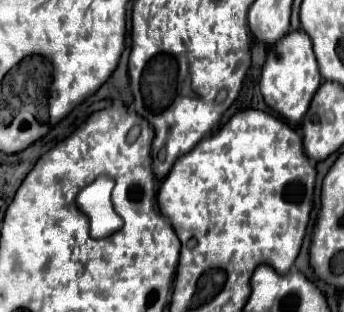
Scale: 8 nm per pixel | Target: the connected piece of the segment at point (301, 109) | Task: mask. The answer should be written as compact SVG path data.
M290 30L284 38L270 46L260 76L260 92L264 102L292 122L300 122L306 114L314 92L320 86L318 60L312 50L312 40L304 30Z

